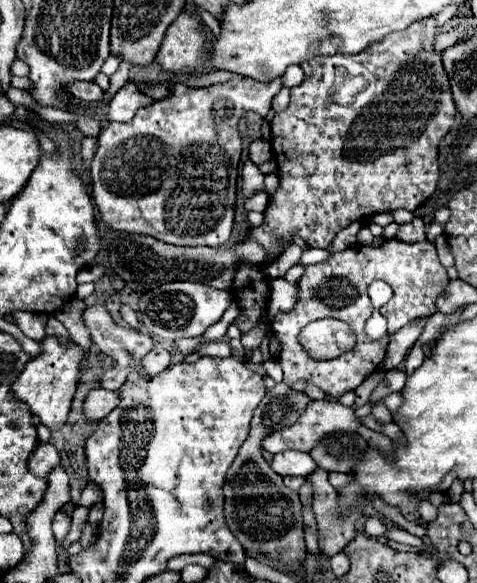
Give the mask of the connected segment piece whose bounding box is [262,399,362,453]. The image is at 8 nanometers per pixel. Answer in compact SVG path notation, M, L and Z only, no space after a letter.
M326 399L312 401L312 403L308 403L308 407L304 409L304 413L300 415L300 419L294 425L264 437L262 449L270 451L270 453L282 453L282 451L288 451L288 449L310 451L324 435L328 435L332 431L356 431L360 425L362 425L360 419L354 417L354 411L350 407L344 407L338 401L326 401Z

